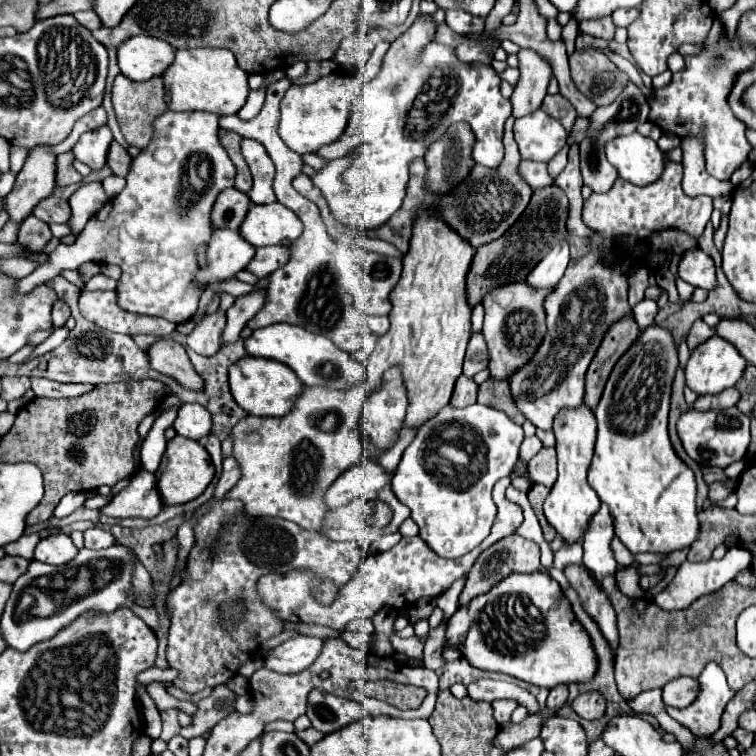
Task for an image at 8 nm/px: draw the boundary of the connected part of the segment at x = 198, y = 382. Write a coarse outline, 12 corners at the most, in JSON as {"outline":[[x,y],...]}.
{"outline":[[160,338],[146,350],[154,370],[204,388],[186,348]]}

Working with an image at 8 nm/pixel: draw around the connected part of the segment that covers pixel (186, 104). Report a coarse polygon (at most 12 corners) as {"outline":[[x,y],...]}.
{"outline":[[226,48],[176,50],[174,112],[236,114],[248,74]]}

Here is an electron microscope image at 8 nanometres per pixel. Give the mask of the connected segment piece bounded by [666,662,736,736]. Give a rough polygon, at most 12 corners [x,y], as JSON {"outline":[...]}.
{"outline":[[708,662],[700,694],[684,710],[666,712],[696,736],[712,736],[736,692],[724,670]]}

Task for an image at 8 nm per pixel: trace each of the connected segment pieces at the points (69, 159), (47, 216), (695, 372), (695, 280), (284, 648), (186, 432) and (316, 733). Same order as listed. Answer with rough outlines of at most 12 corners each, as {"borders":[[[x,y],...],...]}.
{"borders":[[[72,150],[56,160],[56,184],[82,180],[76,172]],[[48,196],[32,214],[46,224],[68,222],[66,200]],[[712,336],[690,354],[684,374],[696,394],[718,394],[746,360]],[[688,250],[678,274],[696,288],[716,288],[714,260]],[[296,636],[266,656],[266,668],[296,674],[314,664],[324,640]],[[182,404],[174,430],[190,440],[212,432],[202,404]],[[316,728],[298,732],[298,738],[308,746],[322,740],[322,732]]]}

